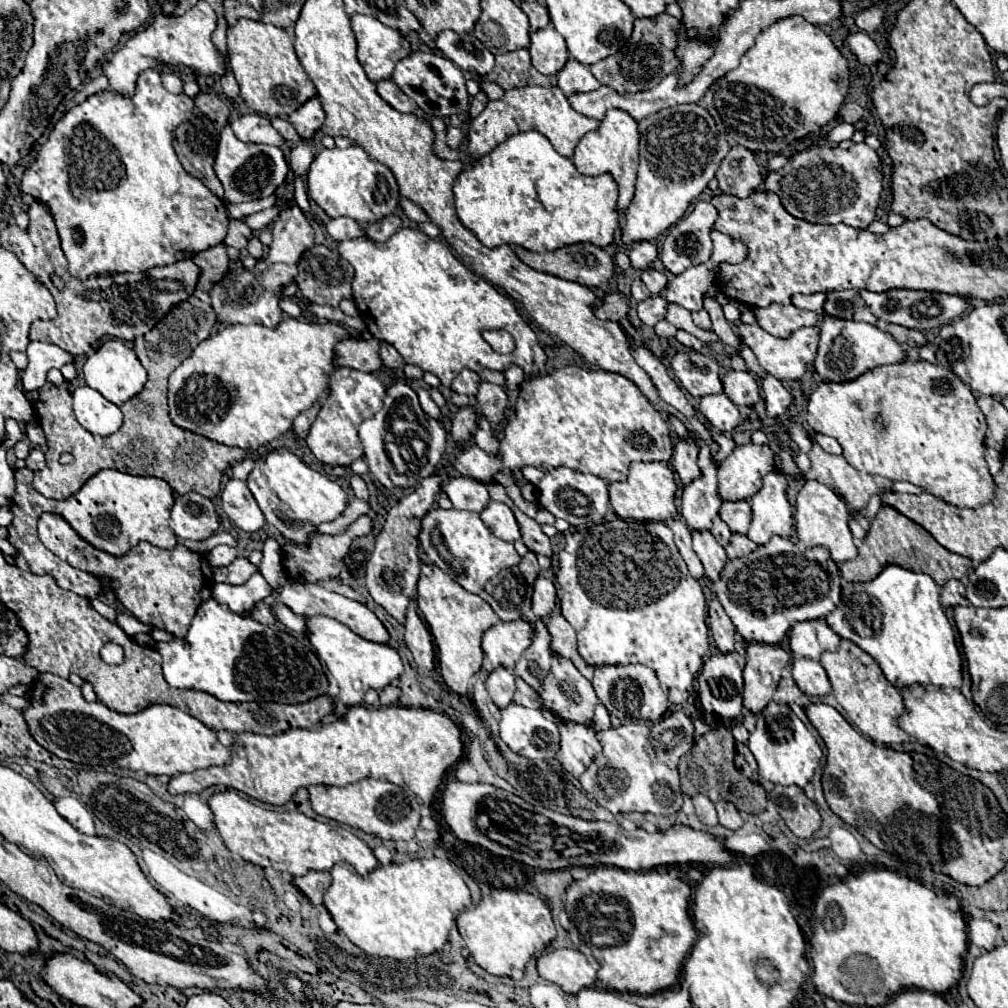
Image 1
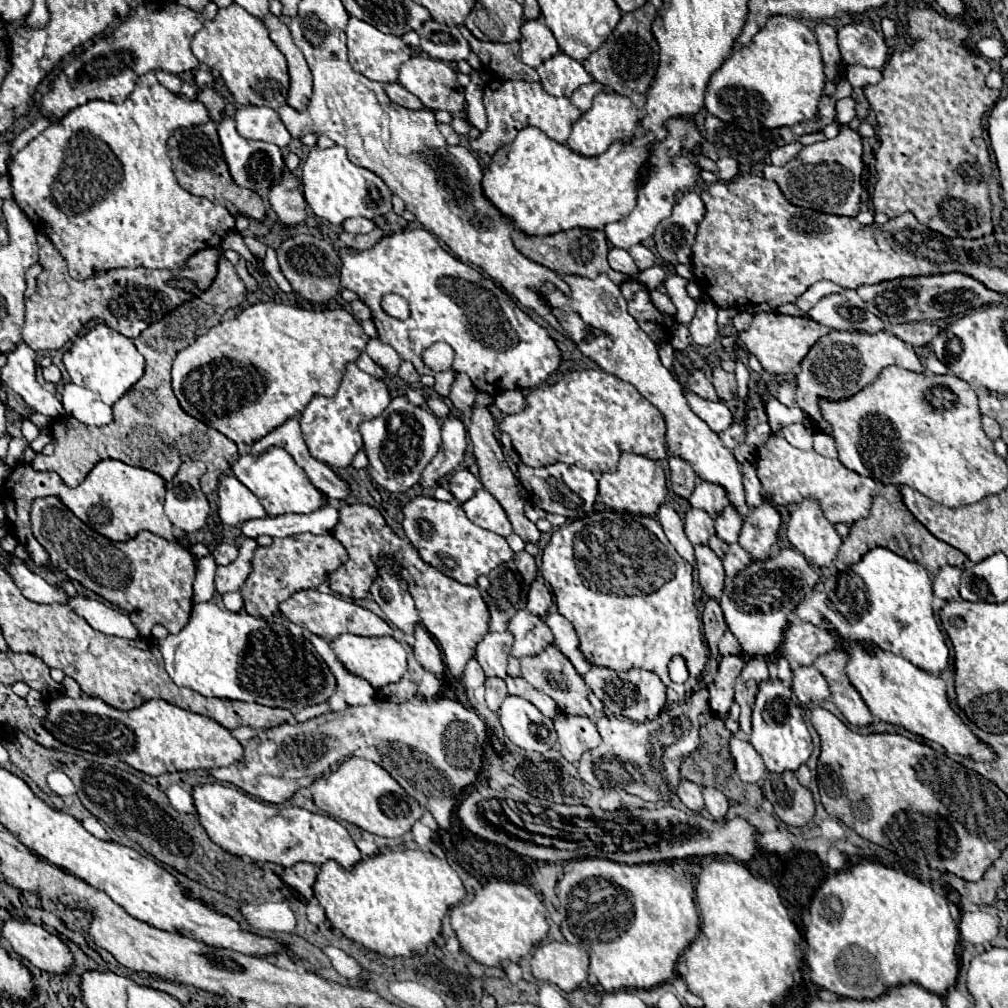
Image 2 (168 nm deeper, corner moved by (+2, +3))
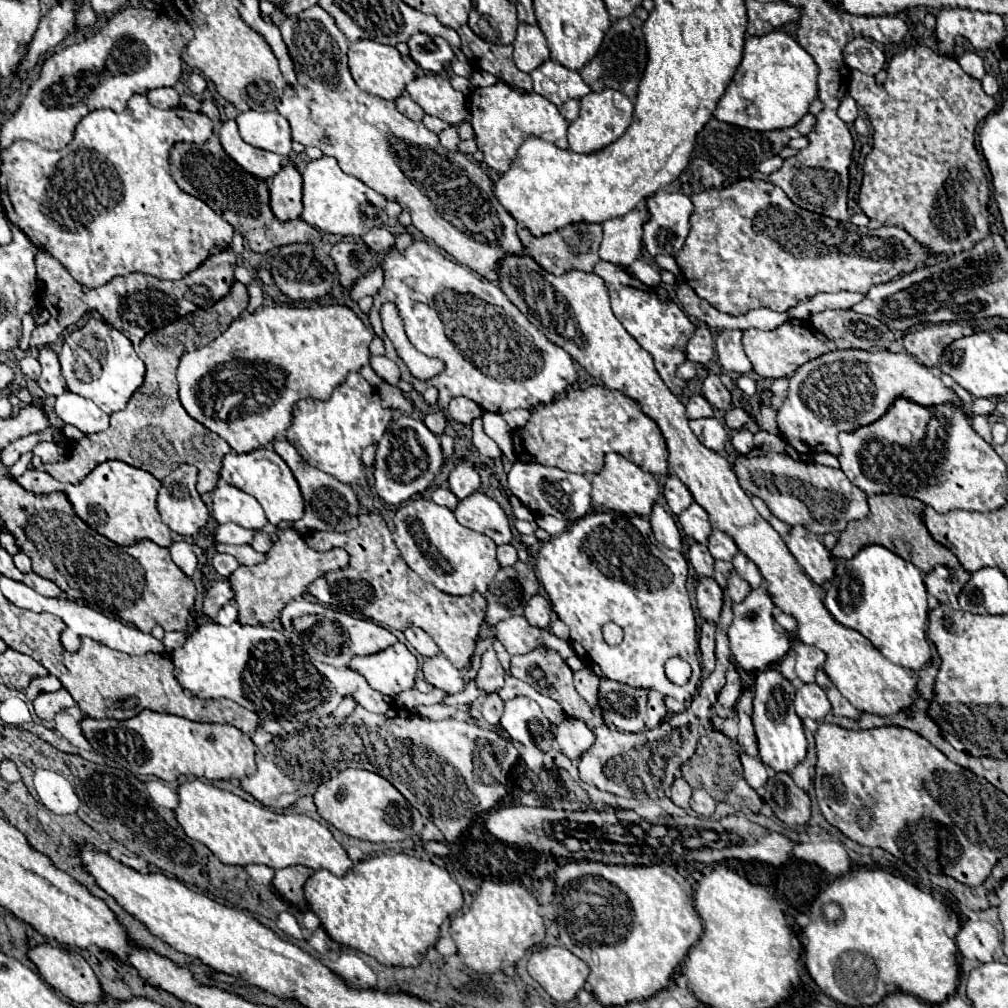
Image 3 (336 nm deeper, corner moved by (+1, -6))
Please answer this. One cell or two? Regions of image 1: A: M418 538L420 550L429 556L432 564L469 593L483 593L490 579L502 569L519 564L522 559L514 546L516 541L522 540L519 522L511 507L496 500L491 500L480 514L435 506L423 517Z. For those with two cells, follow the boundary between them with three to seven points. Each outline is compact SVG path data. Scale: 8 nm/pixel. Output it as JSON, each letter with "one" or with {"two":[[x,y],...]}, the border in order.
{"A":{"two":[[480,514],[482,522],[496,536],[513,543]]}}

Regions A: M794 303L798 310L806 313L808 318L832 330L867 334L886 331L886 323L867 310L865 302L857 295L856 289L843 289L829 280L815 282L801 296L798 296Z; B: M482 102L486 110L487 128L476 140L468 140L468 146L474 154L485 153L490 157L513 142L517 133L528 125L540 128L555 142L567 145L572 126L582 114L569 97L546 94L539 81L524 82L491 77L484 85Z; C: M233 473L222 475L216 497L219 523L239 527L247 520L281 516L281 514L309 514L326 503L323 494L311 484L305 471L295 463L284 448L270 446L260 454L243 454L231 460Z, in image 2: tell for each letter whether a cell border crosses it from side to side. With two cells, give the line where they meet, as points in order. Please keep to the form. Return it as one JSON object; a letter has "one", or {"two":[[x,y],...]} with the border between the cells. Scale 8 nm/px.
{"A":{"two":[[844,289],[824,295],[805,312]]},"B":"one","C":{"two":[[233,472],[233,475],[258,499],[267,515]]}}

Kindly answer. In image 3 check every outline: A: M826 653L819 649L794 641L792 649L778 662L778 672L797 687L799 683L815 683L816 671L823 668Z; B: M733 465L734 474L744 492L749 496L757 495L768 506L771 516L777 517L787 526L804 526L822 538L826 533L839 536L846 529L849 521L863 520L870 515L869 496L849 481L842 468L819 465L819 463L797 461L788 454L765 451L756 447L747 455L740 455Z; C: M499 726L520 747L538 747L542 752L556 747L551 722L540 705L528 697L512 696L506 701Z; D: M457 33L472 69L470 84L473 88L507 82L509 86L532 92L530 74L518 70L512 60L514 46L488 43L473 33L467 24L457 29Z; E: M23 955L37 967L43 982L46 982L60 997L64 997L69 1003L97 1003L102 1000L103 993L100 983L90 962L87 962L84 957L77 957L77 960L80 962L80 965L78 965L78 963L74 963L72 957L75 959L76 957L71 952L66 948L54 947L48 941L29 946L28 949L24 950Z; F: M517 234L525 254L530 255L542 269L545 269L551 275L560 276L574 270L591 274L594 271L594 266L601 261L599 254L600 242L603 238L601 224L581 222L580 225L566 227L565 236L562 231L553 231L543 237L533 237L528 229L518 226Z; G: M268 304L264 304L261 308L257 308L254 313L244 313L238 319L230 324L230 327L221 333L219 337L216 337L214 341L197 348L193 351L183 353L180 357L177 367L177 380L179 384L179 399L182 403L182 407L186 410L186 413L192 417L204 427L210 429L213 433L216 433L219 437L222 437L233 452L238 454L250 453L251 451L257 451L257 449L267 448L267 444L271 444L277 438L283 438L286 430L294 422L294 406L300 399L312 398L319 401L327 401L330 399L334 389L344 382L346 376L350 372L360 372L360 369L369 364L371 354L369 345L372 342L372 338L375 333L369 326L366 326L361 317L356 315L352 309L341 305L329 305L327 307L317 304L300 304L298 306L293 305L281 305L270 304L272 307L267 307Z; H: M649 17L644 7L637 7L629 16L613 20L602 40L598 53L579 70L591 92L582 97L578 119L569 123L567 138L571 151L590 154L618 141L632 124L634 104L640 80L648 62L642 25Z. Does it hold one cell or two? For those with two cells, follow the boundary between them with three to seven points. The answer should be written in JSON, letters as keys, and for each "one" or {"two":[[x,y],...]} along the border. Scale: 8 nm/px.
{"A":{"two":[[792,649],[794,653],[794,672],[800,682]]},"B":"one","C":"one","D":{"two":[[472,70],[477,68],[486,70],[502,81]]},"E":"one","F":"one","G":"one","H":{"two":[[591,91],[614,88],[623,92],[633,101]]}}

